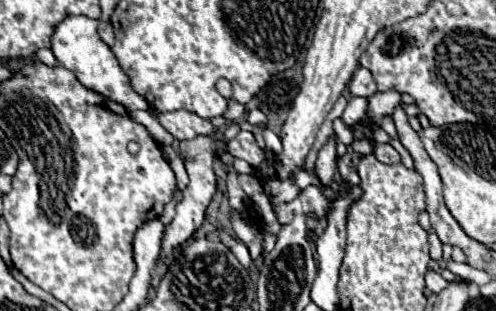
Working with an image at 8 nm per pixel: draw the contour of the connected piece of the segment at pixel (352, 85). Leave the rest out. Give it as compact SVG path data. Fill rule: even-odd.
M357 68L357 72L349 82L349 92L351 96L361 96L361 98L369 98L377 92L375 80L367 68Z

